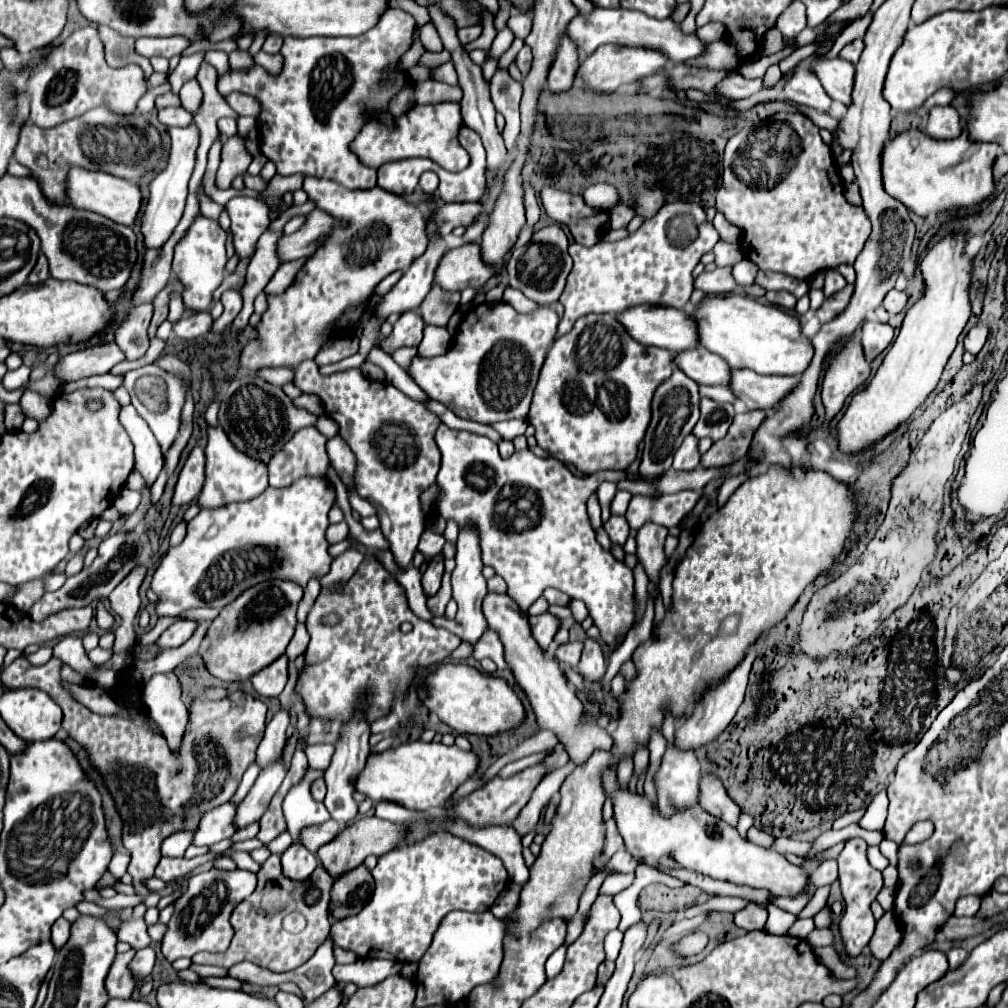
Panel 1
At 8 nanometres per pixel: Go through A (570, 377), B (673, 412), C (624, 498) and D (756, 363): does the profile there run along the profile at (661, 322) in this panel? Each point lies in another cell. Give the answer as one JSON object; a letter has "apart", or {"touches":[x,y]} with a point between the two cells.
{"A":{"touches":[641,342]},"B":"apart","C":"apart","D":{"touches":[696,327]}}

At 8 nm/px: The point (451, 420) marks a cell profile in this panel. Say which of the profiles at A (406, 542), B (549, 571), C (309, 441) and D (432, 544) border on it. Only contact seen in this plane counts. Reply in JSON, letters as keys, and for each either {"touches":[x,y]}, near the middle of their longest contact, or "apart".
{"A":{"touches":[431,411]},"B":{"touches":[469,432]},"C":"apart","D":"apart"}

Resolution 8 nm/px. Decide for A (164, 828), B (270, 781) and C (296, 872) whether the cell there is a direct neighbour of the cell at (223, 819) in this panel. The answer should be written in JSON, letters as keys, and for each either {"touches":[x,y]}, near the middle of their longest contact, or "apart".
{"A":{"touches":[207,810]},"B":{"touches":[233,818]},"C":"apart"}

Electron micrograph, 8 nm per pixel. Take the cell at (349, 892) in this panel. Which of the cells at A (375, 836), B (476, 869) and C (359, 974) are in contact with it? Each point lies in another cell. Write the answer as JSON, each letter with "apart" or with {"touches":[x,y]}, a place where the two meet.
{"A":{"touches":[348,871]},"B":{"touches":[366,903]},"C":"apart"}

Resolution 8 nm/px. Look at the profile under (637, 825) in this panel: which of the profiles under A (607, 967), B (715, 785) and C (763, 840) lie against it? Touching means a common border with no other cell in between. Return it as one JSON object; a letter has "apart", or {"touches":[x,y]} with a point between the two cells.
{"A":"apart","B":{"touches":[717,817]},"C":{"touches":[758,844]}}

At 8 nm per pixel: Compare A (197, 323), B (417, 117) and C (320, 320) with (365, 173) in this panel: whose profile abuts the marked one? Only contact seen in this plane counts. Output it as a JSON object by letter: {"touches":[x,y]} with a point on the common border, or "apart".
{"A":"apart","B":{"touches":[358,134]},"C":{"touches":[339,182]}}

